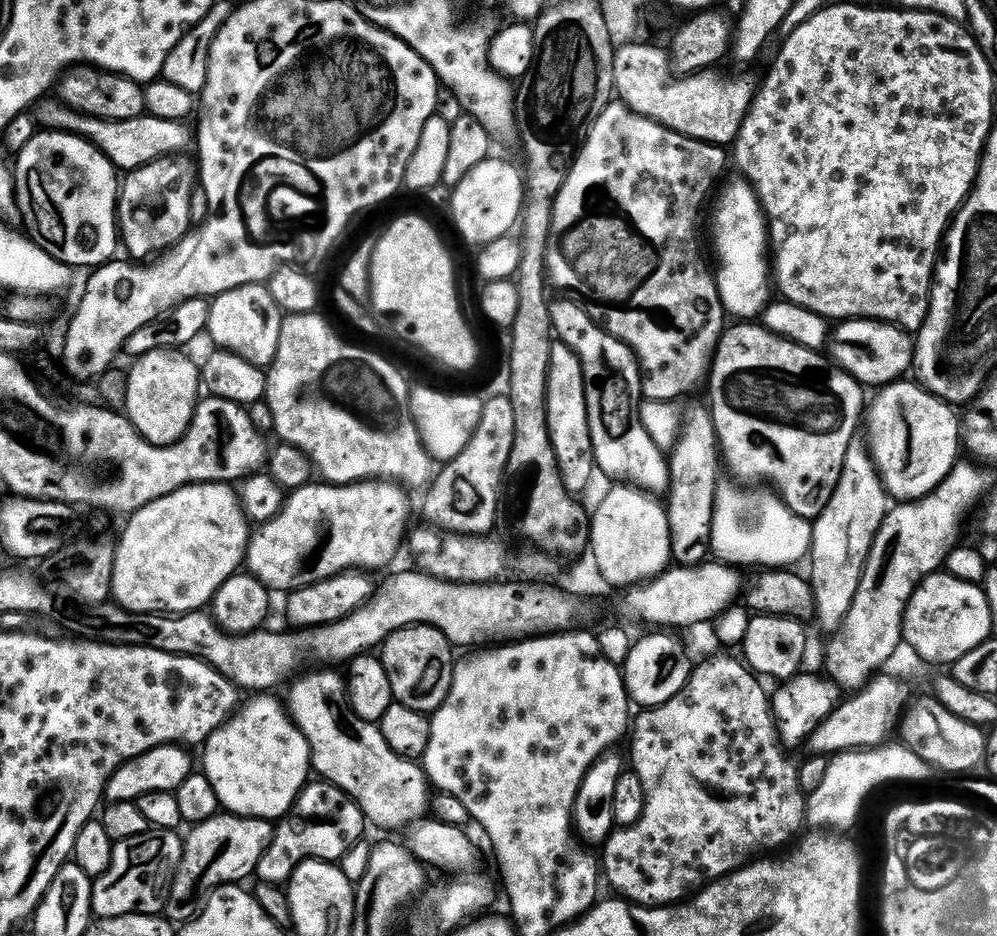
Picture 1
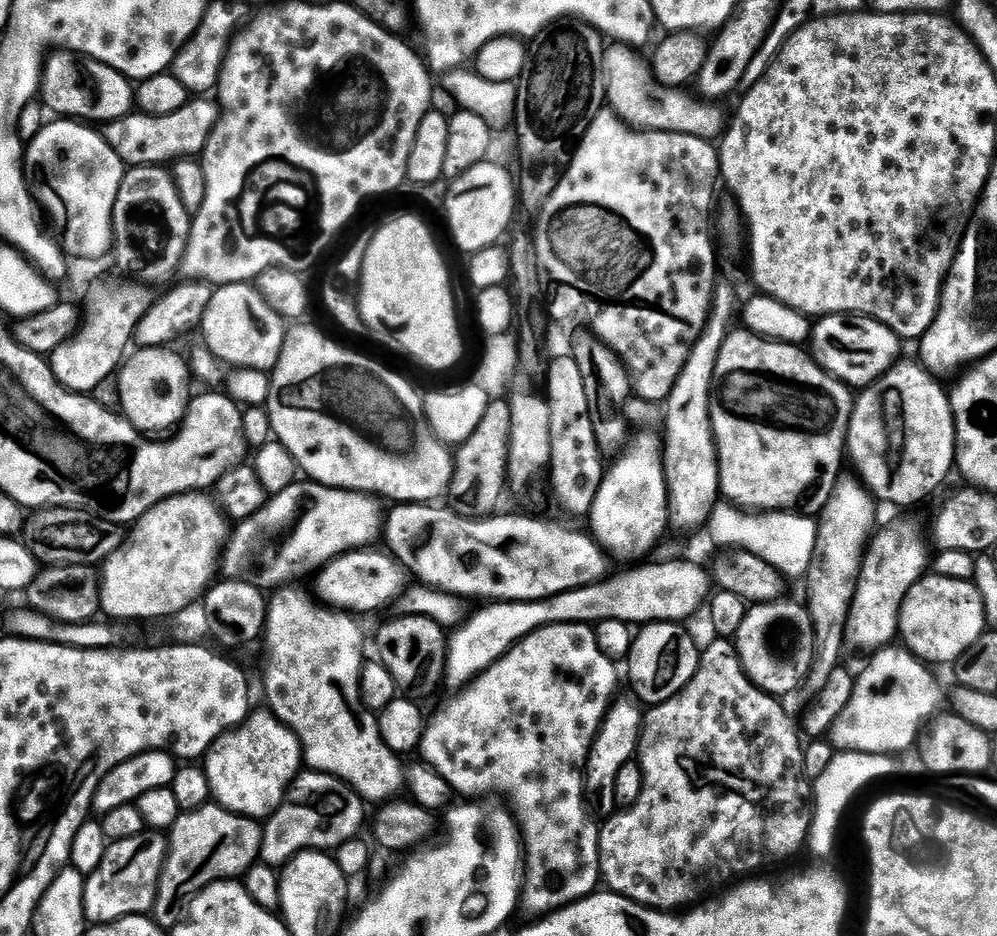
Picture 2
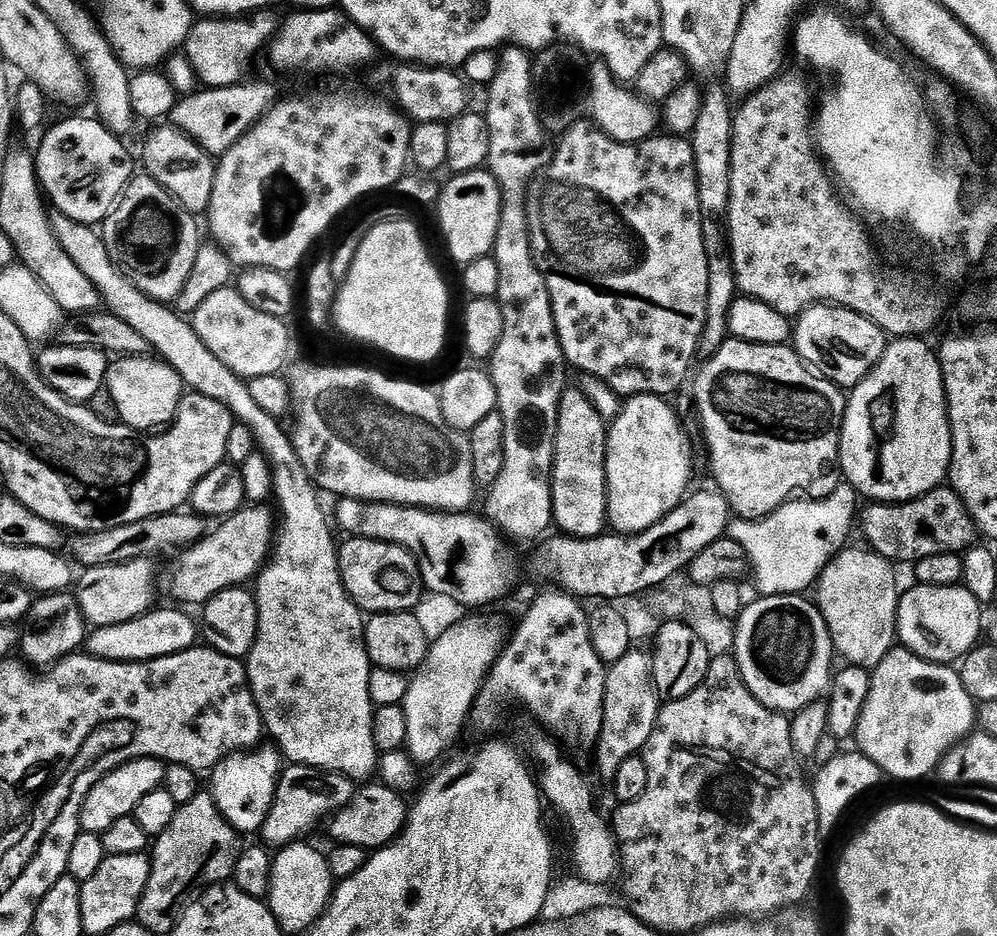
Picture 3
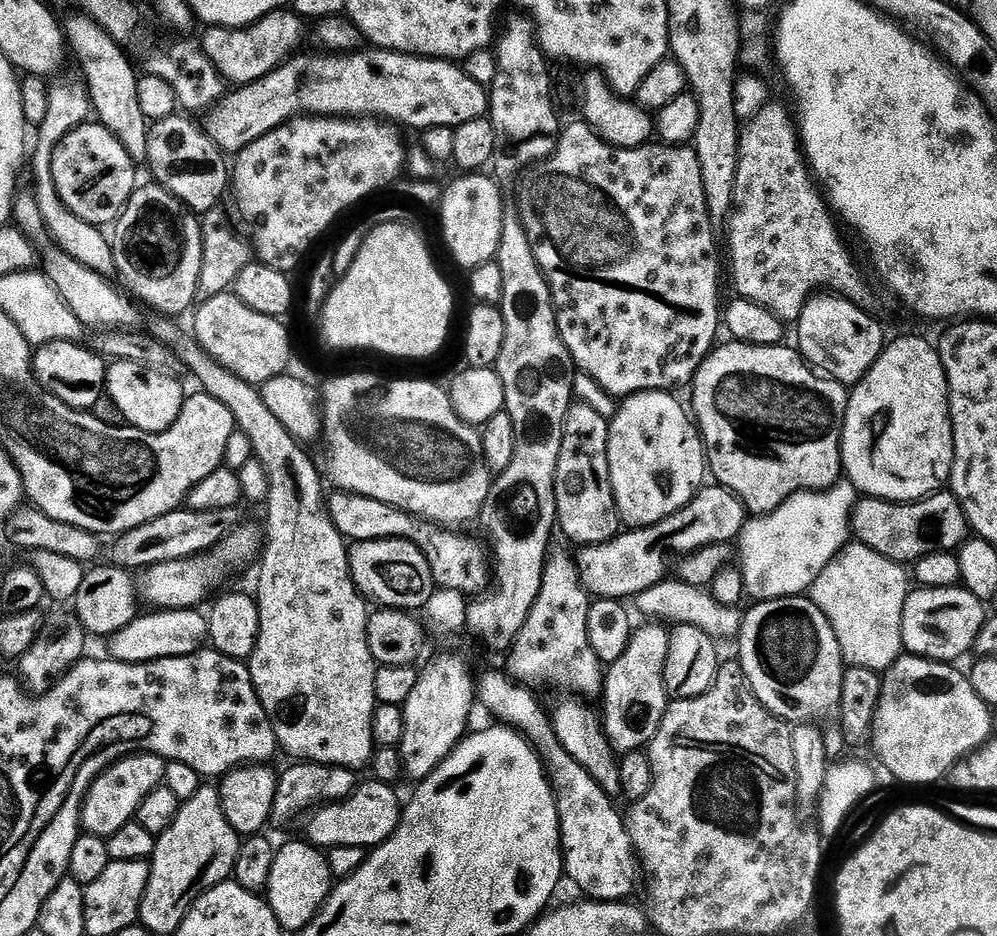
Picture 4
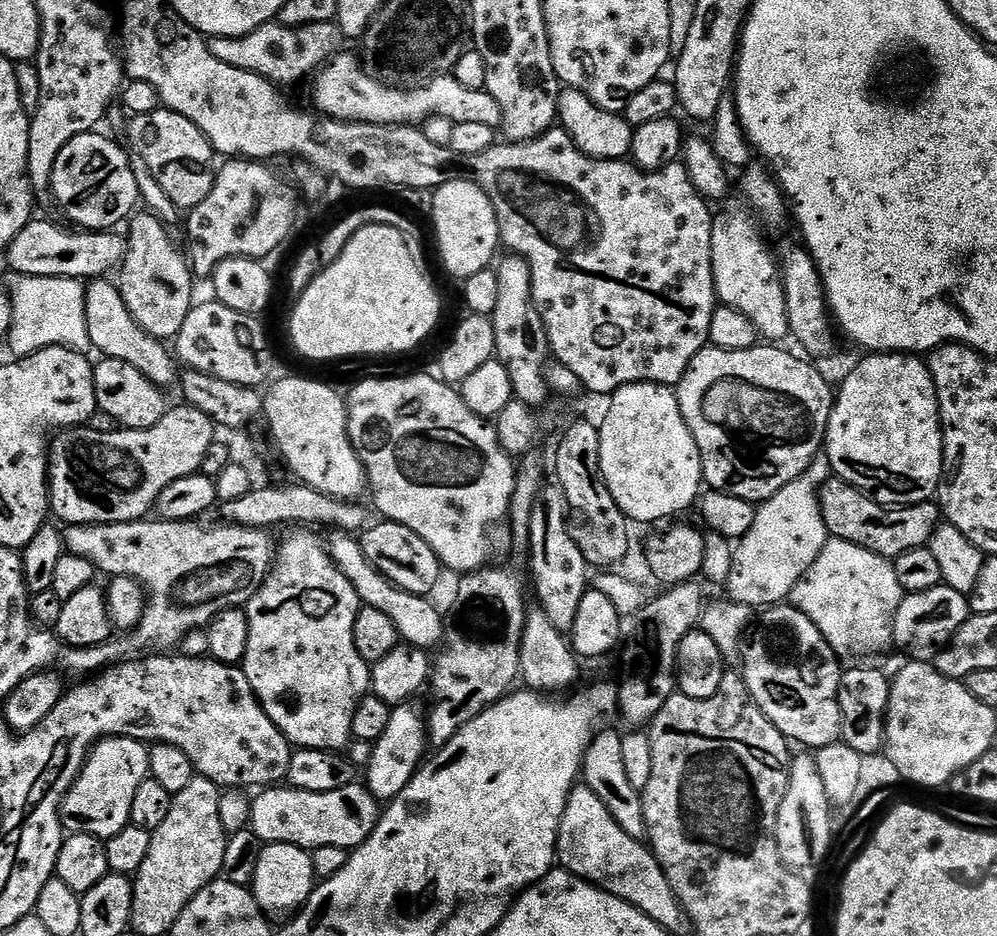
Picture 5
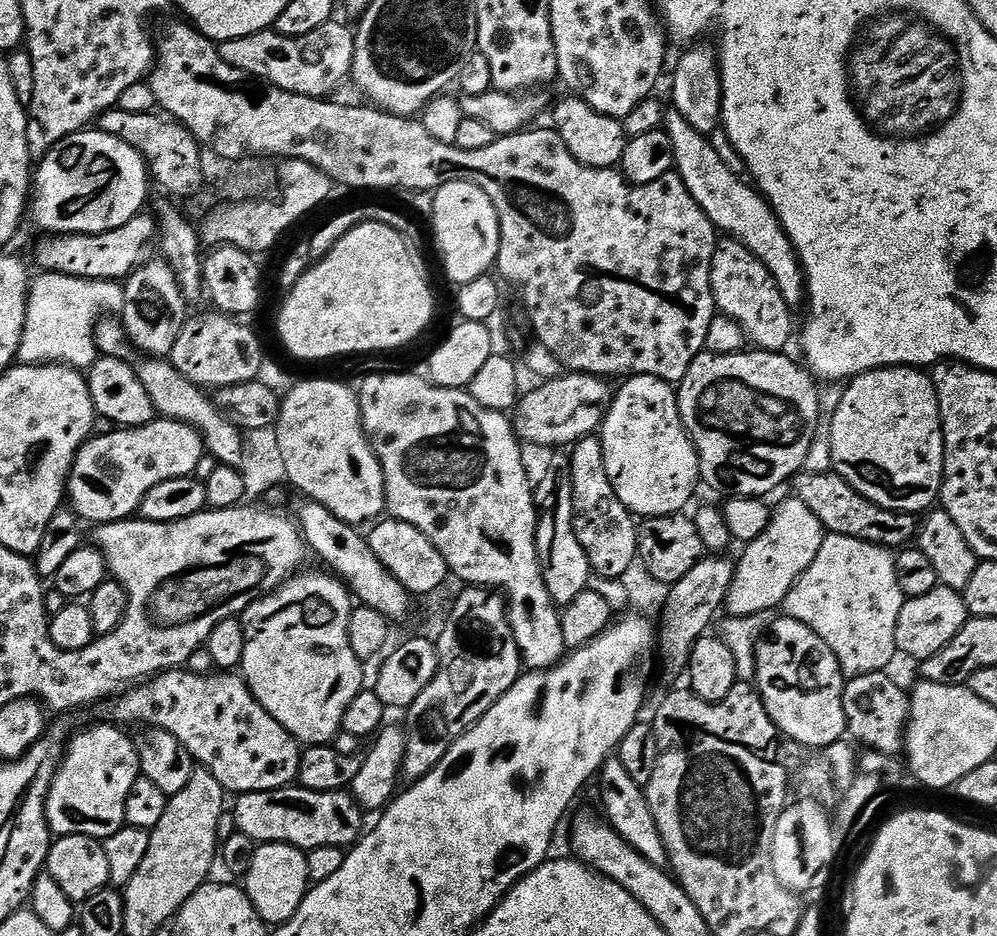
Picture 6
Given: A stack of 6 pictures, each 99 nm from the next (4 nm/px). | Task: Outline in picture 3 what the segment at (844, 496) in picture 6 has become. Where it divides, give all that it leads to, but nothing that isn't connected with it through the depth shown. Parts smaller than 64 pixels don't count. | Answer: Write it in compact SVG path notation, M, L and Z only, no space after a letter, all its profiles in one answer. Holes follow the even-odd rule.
M941 486L917 500L903 502L876 502L872 508L863 509L864 536L869 540L871 551L877 552L889 562L915 561L921 556L955 552L963 554L977 543L978 529L968 513L968 507L951 487Z

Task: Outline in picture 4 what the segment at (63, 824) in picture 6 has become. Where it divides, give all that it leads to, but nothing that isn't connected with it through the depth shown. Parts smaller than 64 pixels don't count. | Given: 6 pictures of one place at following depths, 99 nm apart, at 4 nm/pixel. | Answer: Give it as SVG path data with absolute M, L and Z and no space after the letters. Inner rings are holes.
M129 754L111 764L96 777L84 793L80 810L80 822L85 833L109 837L114 830L133 823L142 798L155 788L161 787L166 761L151 754Z

